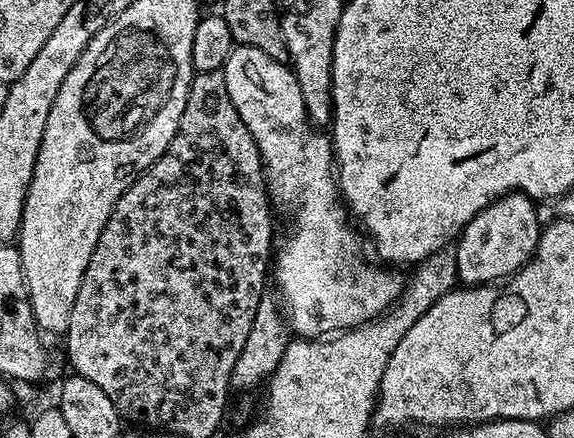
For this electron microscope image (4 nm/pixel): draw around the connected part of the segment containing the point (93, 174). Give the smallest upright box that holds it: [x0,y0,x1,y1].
[18,29,194,330]

